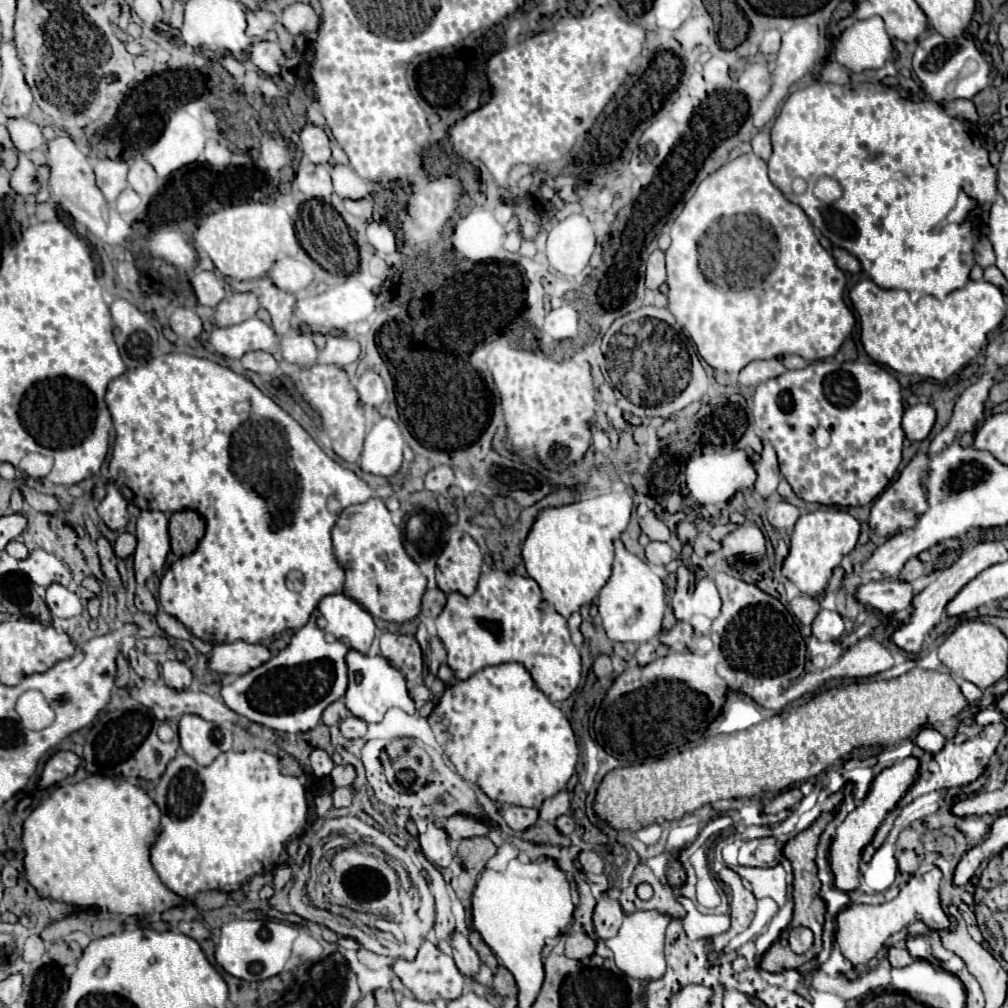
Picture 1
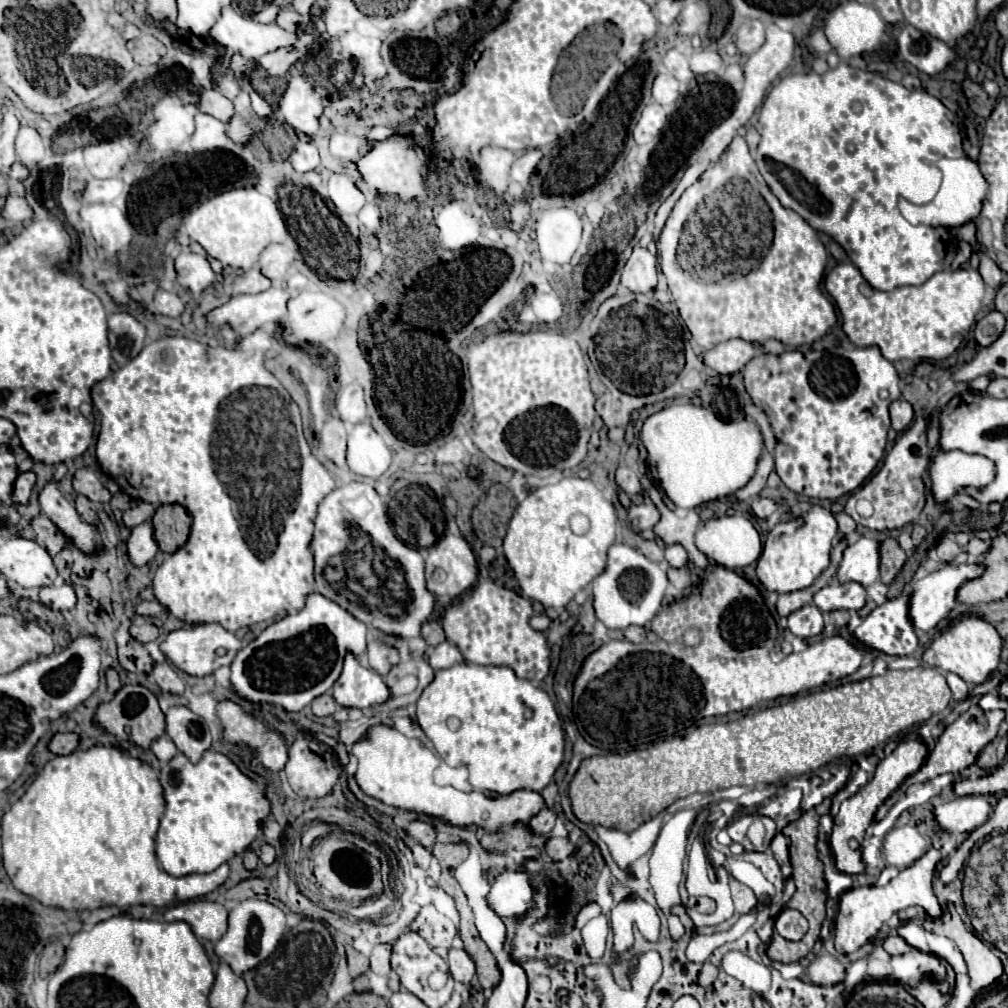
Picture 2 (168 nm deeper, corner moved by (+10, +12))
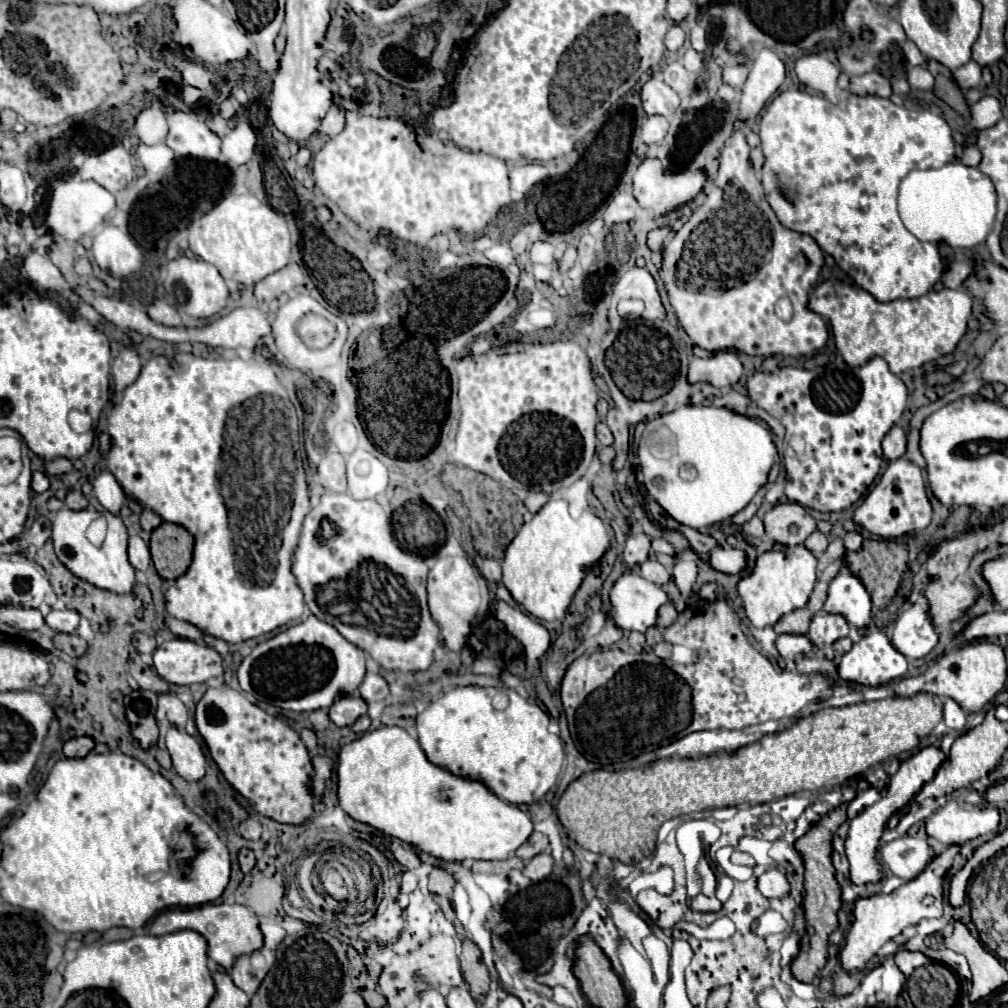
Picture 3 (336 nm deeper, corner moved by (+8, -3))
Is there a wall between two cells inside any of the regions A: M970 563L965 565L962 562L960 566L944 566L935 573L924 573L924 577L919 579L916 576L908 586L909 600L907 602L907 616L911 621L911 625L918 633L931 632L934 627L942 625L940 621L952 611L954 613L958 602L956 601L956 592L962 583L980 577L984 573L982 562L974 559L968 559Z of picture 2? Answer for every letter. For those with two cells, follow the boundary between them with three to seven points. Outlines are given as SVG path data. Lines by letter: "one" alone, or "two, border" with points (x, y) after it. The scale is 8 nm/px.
A: one

